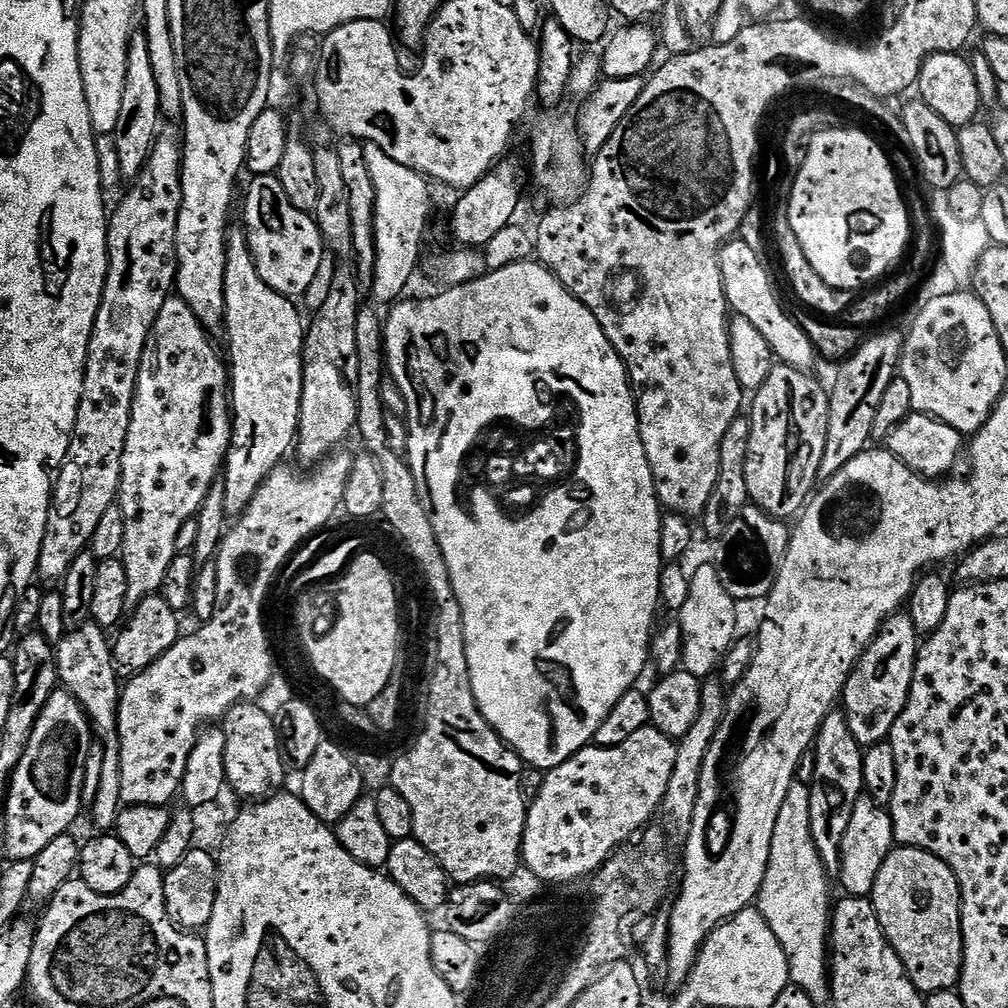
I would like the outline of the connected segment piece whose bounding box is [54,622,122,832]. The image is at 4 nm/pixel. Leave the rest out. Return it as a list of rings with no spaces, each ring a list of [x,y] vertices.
[[[94,623],[65,633],[54,650],[54,661],[61,685],[69,691],[89,716],[93,731],[104,739],[102,773],[98,792],[90,805],[92,822],[100,832],[110,832],[115,829],[117,818],[122,809],[121,798],[121,748],[118,738],[117,714],[119,712],[119,696],[121,693],[118,670],[112,659],[109,639],[106,640],[105,629]]]

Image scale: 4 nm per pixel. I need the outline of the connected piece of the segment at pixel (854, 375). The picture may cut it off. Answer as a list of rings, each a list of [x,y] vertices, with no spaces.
[[[880,332],[863,341],[856,353],[839,365],[840,373],[836,376],[828,397],[828,433],[826,450],[822,450],[820,480],[834,478],[850,458],[869,447],[874,436],[874,418],[882,402],[886,386],[898,375],[900,352],[904,348],[904,336],[896,332]]]

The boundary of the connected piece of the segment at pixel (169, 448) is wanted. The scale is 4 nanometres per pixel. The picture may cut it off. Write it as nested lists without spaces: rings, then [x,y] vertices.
[[[169,295],[168,300],[158,310],[158,318],[152,323],[152,329],[148,332],[146,346],[142,350],[142,362],[138,370],[138,382],[136,383],[136,393],[132,403],[132,413],[130,414],[130,426],[126,434],[126,446],[122,454],[122,478],[120,479],[120,494],[118,503],[122,510],[122,518],[126,518],[126,538],[122,542],[122,559],[126,566],[126,578],[128,579],[128,603],[135,606],[143,602],[147,596],[155,596],[163,589],[166,570],[170,570],[170,562],[178,555],[176,543],[178,542],[178,530],[186,526],[186,522],[193,519],[199,513],[200,508],[206,502],[206,494],[218,482],[222,469],[225,467],[225,456],[228,447],[231,446],[232,436],[232,415],[230,411],[230,377],[229,365],[225,357],[220,357],[218,349],[212,345],[209,329],[186,306],[186,302],[179,296]]]

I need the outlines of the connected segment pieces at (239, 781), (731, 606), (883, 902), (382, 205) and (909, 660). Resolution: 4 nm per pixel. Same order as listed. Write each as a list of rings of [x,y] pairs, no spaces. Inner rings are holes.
[[[256,702],[236,704],[230,709],[222,720],[222,729],[225,734],[225,778],[227,787],[237,797],[245,796],[248,802],[260,802],[273,795],[284,784],[284,768],[286,761],[284,753],[280,751],[276,721],[259,708]]]
[[[702,564],[694,572],[686,600],[682,606],[678,623],[682,630],[682,666],[685,671],[696,677],[709,677],[716,664],[727,655],[728,649],[735,643],[738,628],[737,601],[726,592],[719,567]]]
[[[893,847],[874,878],[870,899],[884,937],[898,954],[912,985],[922,994],[953,991],[960,983],[964,943],[960,887],[950,866],[921,848]]]
[[[362,144],[364,161],[375,190],[374,238],[375,268],[370,280],[371,304],[389,307],[404,293],[416,272],[424,232],[432,212],[431,185],[420,172],[395,162],[380,146]]]
[[[904,610],[884,621],[880,633],[860,655],[856,669],[844,683],[842,708],[847,713],[850,734],[861,746],[879,744],[891,737],[894,722],[898,722],[908,701],[917,655],[918,637],[914,622],[910,622],[907,611]]]

